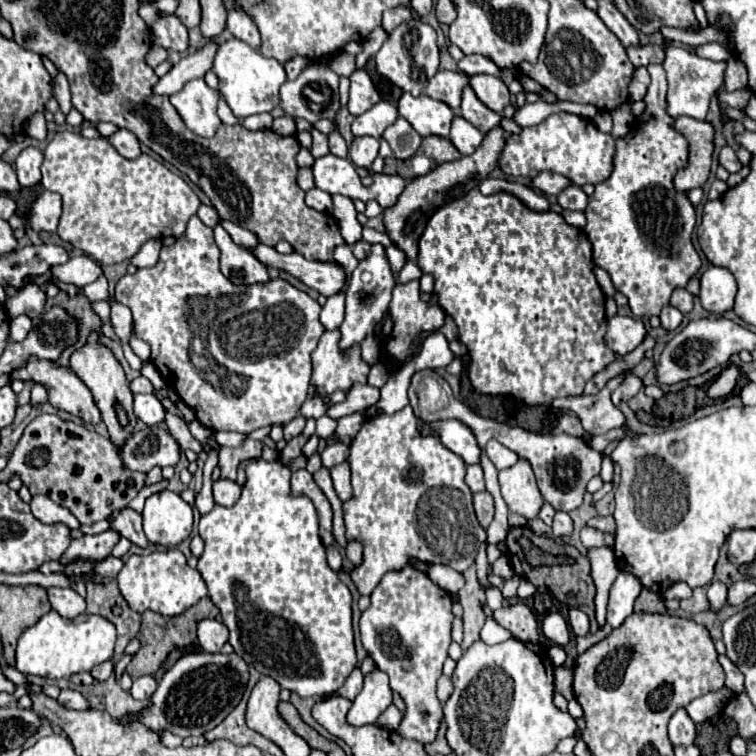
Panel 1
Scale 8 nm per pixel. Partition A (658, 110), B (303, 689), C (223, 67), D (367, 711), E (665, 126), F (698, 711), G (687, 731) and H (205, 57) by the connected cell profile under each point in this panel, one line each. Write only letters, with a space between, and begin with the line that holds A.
A E
B
C
D
F
G
H

